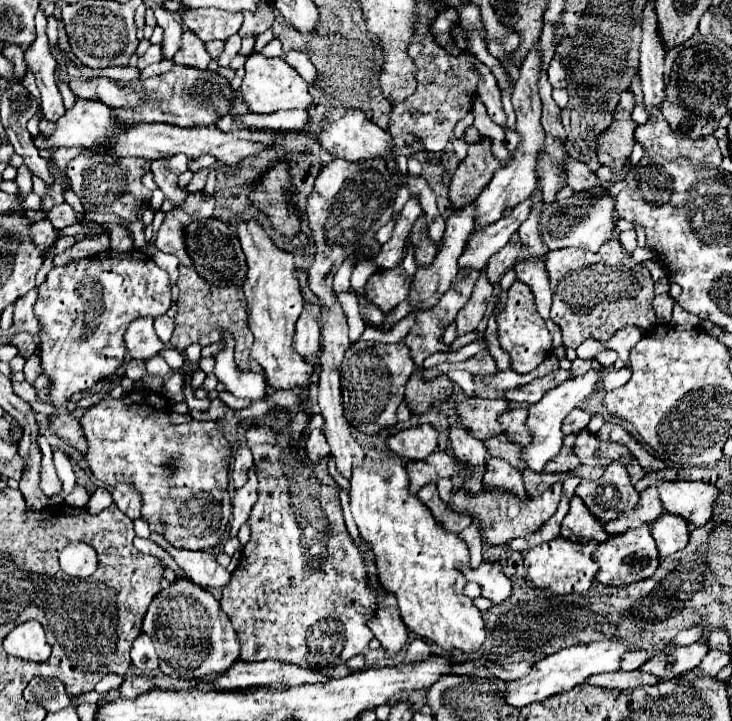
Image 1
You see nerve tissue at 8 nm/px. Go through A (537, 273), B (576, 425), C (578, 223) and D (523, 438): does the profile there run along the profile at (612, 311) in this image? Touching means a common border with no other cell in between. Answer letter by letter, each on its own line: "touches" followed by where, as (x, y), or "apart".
A: touches (549, 287)
B: apart
C: touches (581, 247)
D: apart

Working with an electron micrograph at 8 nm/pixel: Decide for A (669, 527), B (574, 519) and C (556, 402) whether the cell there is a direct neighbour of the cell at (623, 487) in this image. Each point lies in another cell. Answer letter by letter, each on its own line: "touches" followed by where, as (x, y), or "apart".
A: apart
B: touches (588, 510)
C: apart

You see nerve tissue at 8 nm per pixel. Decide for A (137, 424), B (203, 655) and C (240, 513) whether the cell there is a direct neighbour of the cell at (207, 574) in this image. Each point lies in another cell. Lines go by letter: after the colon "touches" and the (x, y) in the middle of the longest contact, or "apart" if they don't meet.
A: touches (177, 547)
B: touches (196, 584)
C: apart

